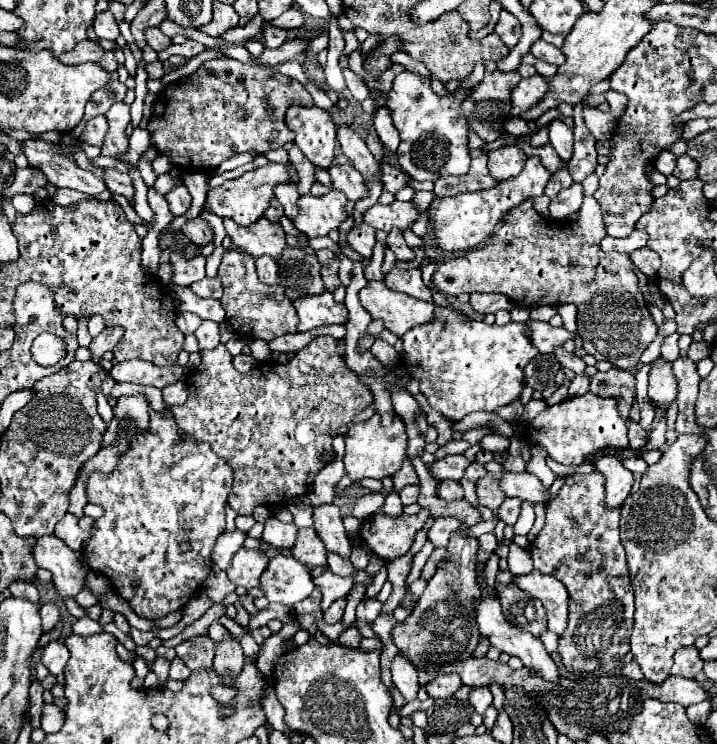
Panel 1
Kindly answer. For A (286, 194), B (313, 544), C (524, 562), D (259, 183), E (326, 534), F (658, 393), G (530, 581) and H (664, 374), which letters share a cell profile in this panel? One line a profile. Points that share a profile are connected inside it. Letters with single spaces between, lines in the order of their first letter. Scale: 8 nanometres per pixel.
A
B
C
D
E
F H
G

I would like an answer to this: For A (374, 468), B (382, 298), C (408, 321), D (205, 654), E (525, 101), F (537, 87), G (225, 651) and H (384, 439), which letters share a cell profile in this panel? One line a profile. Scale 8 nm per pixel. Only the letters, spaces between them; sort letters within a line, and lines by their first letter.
A H
B C
D
E F
G

